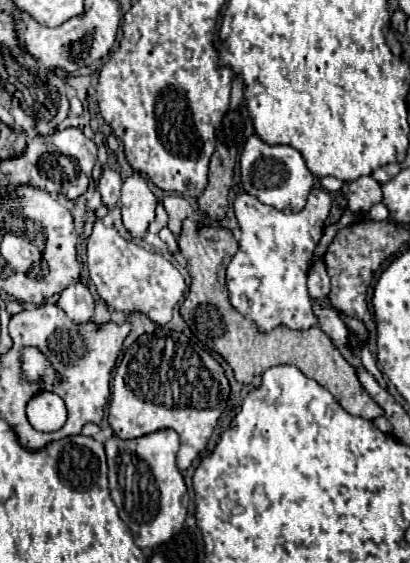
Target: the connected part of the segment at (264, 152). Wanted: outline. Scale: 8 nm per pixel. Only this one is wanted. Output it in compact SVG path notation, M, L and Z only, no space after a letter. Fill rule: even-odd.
M252 134L244 144L244 150L240 154L240 176L242 176L242 186L250 196L258 198L262 204L268 204L280 212L284 210L300 212L314 186L314 176L306 168L304 158L298 150L280 144L270 146L262 142L258 134Z

